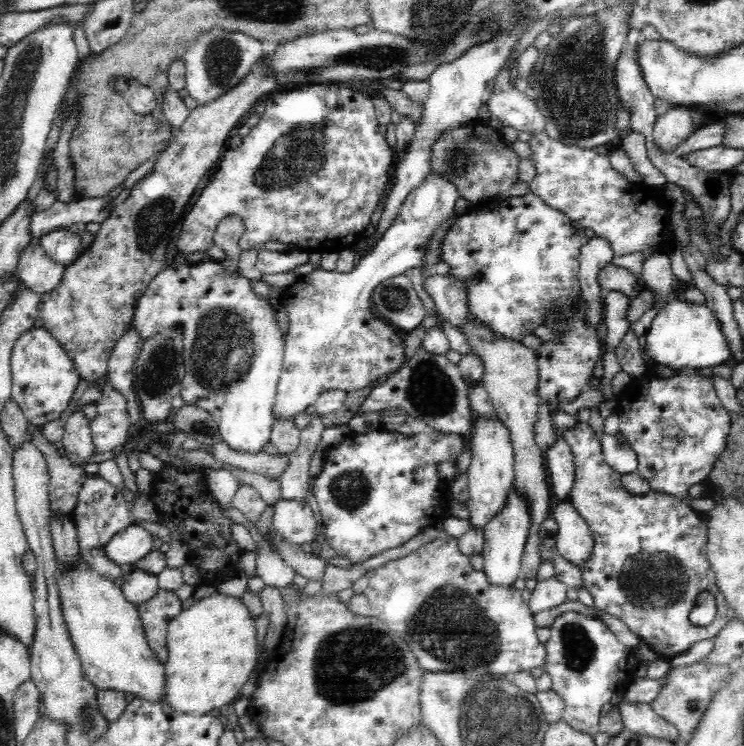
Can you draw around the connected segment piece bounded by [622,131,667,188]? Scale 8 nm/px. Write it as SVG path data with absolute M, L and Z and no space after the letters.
M629 131L622 137L622 146L628 158L632 161L638 174L648 179L652 187L664 187L667 178L660 172L649 159L646 139L639 132Z

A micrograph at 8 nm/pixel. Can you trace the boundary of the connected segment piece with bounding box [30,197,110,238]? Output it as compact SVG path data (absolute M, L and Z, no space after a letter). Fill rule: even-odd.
M107 197L93 199L76 199L71 203L57 200L48 210L32 213L30 231L32 238L50 234L52 231L66 229L76 222L102 222L108 218Z

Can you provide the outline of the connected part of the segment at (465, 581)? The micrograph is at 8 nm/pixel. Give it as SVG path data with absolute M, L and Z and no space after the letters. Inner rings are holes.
M442 531L438 538L424 544L422 548L416 552L409 553L406 557L398 560L388 561L386 564L375 568L374 576L369 578L368 586L363 592L370 603L371 616L379 618L385 628L389 628L403 638L417 656L420 666L430 672L461 672L468 675L482 678L485 675L497 673L500 675L513 674L515 672L524 672L532 670L532 668L541 668L546 664L548 655L545 650L545 643L540 641L536 636L536 625L528 605L522 601L521 592L511 586L492 585L482 571L476 571L470 565L470 558L460 553L457 538L452 538L446 531Z

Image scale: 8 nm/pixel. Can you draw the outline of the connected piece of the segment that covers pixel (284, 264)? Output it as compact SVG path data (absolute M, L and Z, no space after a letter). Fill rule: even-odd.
M260 250L257 256L257 268L263 274L292 273L302 264L308 263L308 254L300 250L287 252Z

